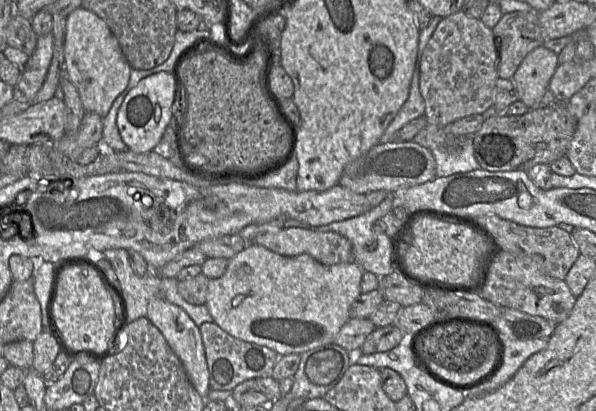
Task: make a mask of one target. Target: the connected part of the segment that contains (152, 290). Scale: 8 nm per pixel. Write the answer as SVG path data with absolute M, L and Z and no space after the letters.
M108 249L103 252L103 256L111 263L117 275L120 288L127 302L128 323L140 318L147 317L147 306L153 296L162 296L170 303L182 308L194 323L199 327L205 322L213 322L213 318L206 304L192 305L184 300L178 291L178 278L161 278L155 274L156 271L149 271L144 277L139 277L131 268L129 262L129 252L126 249Z

